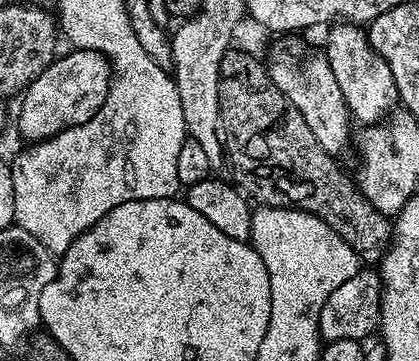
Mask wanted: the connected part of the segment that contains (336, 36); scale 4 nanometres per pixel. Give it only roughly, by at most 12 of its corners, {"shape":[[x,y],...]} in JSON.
{"shape":[[338,21],[323,54],[349,114],[377,125],[398,106],[391,65],[364,26]]}

